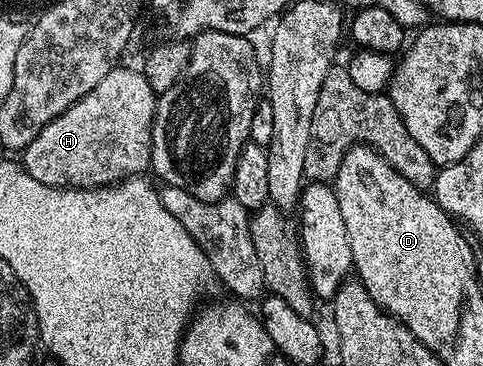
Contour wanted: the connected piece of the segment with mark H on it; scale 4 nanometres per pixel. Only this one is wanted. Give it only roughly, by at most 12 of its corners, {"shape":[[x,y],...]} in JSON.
{"shape":[[108,71],[21,150],[28,175],[96,189],[145,174],[156,95]]}

